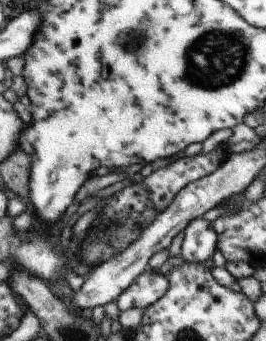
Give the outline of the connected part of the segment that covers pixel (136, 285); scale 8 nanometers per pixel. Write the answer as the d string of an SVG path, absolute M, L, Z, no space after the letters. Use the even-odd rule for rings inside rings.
M157 269L147 270L143 272L139 278L135 280L119 298L116 300L116 305L125 312L131 308L148 309L157 300L161 300L169 288L171 288L170 278L165 278Z

